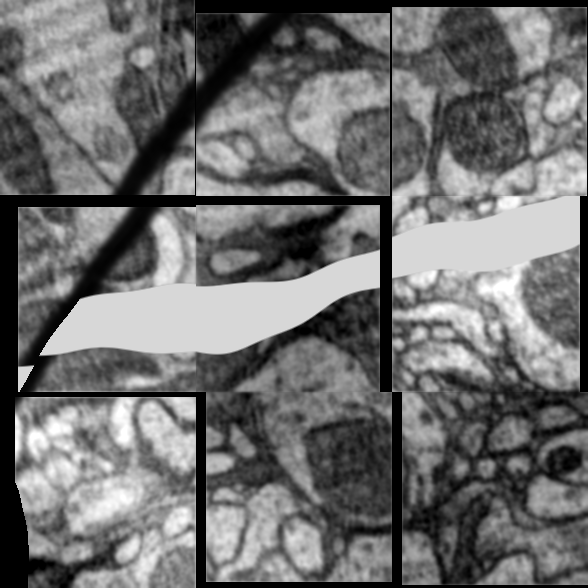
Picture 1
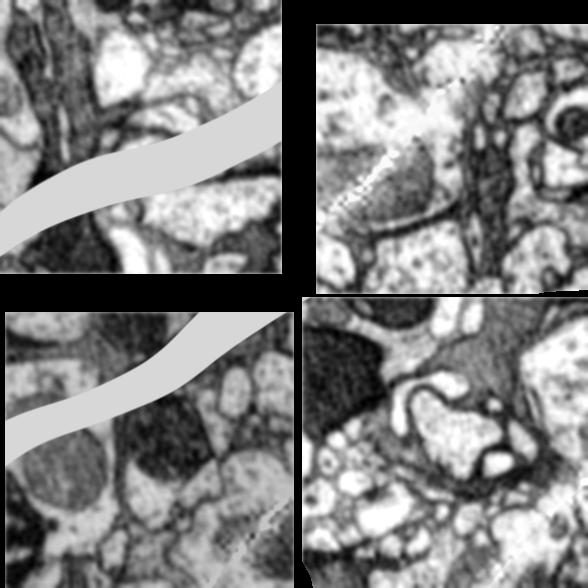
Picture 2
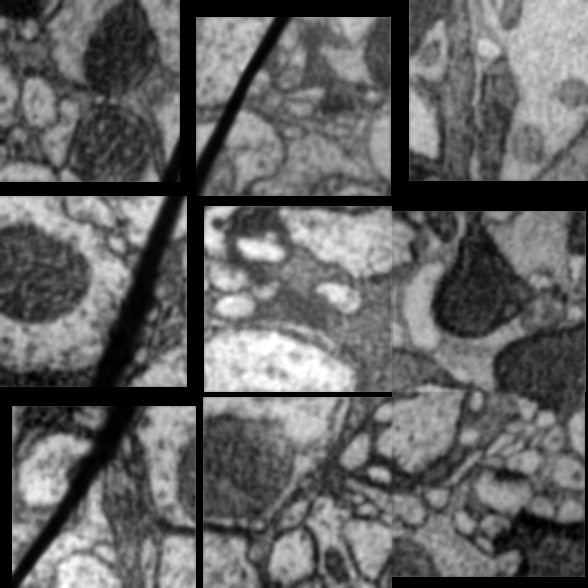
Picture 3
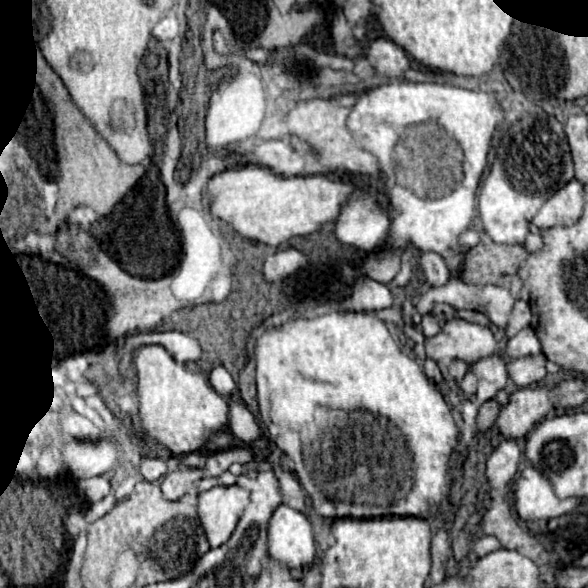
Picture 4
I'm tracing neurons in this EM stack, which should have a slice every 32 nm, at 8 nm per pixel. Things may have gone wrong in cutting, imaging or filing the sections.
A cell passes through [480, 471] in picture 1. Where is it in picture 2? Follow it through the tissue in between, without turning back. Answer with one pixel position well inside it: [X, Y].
[500, 138]

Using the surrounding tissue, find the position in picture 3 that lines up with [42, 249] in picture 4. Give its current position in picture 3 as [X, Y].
[578, 319]

